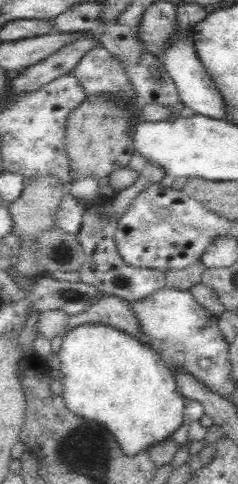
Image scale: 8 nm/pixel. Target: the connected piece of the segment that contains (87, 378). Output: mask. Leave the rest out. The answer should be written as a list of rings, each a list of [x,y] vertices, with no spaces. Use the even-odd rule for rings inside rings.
[[[86,323],[73,326],[65,332],[59,350],[63,384],[61,396],[74,414],[95,420],[116,438],[122,451],[128,455],[149,448],[156,441],[172,438],[174,430],[185,419],[184,398],[178,390],[170,368],[160,357],[137,338],[126,331],[102,323]]]

